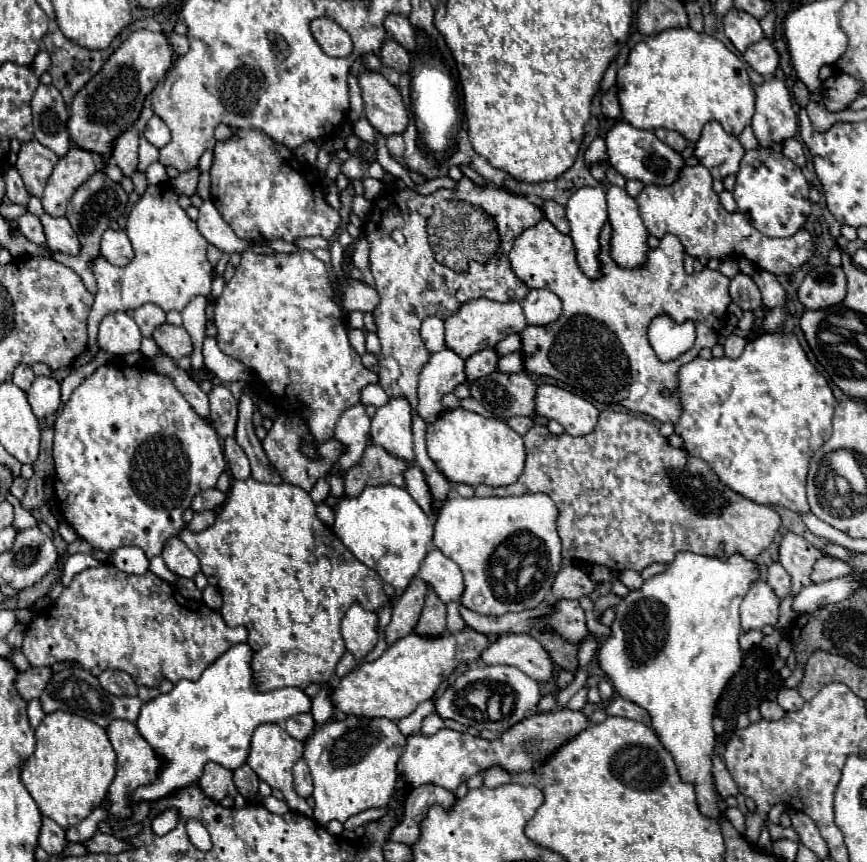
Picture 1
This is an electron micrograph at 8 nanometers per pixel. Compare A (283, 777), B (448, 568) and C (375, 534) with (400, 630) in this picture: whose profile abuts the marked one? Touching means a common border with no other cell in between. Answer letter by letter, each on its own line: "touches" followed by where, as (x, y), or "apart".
A: apart
B: touches (422, 579)
C: touches (406, 588)

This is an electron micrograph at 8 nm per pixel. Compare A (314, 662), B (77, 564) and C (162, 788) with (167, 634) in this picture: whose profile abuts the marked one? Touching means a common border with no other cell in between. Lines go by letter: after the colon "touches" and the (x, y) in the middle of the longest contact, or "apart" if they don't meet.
A: touches (234, 625)
B: touches (80, 572)
C: touches (211, 663)

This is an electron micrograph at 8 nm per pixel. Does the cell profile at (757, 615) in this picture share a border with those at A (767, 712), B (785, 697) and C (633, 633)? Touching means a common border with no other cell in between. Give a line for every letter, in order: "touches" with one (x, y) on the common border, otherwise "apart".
A: apart
B: apart
C: touches (740, 604)

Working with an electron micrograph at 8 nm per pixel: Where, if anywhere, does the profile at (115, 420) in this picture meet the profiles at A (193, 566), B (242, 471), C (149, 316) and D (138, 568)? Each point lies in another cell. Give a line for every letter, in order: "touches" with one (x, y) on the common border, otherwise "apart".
A: touches (165, 543)
B: touches (224, 455)
C: apart
D: touches (132, 545)

